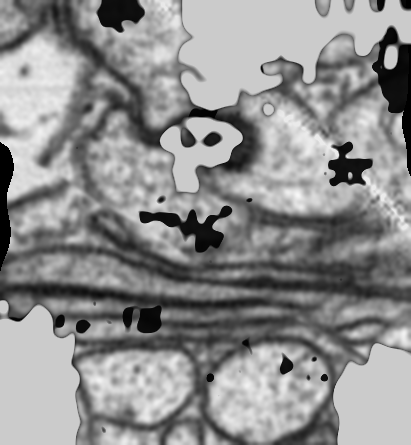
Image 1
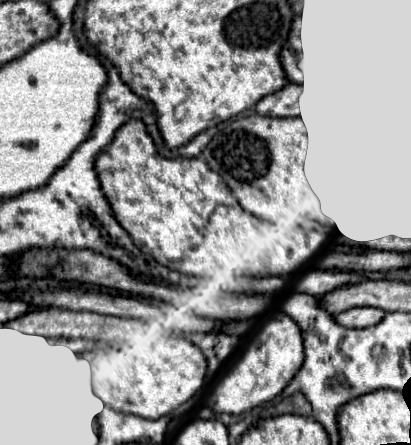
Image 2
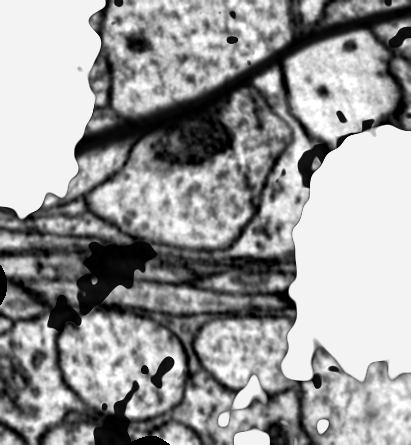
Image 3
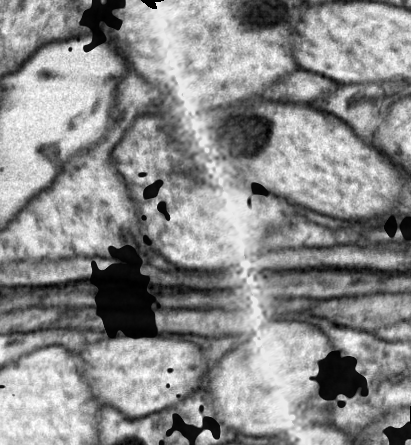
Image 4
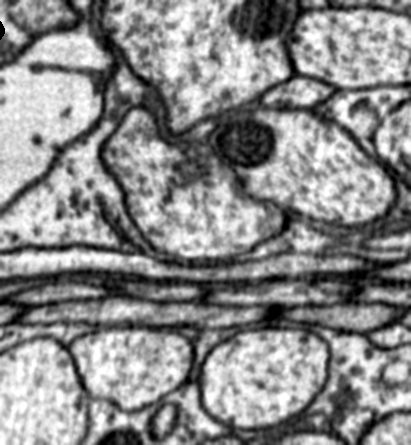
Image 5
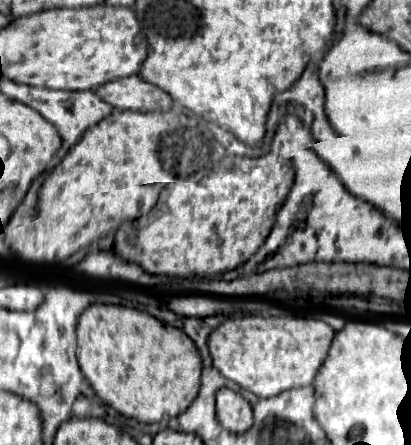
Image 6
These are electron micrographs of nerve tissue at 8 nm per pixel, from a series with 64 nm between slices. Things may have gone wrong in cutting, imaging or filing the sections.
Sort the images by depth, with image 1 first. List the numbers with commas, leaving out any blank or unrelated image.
1, 2, 6, 5, 4, 3

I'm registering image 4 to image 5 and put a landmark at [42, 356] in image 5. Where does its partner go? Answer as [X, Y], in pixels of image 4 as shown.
[45, 364]

